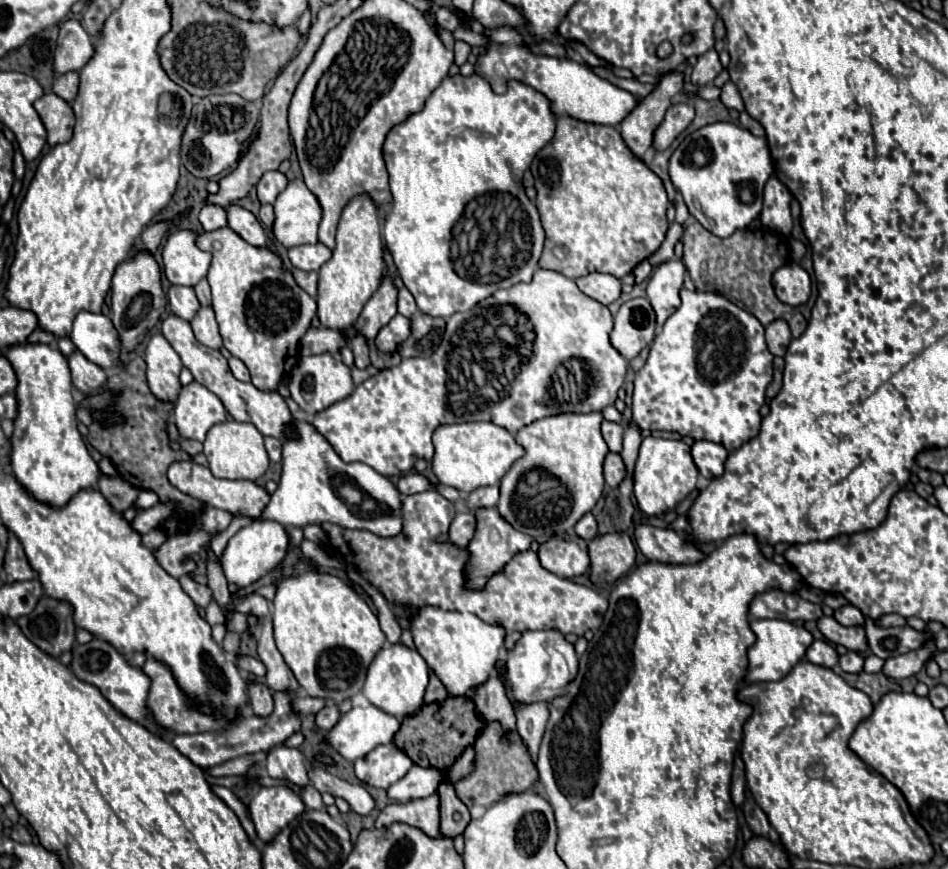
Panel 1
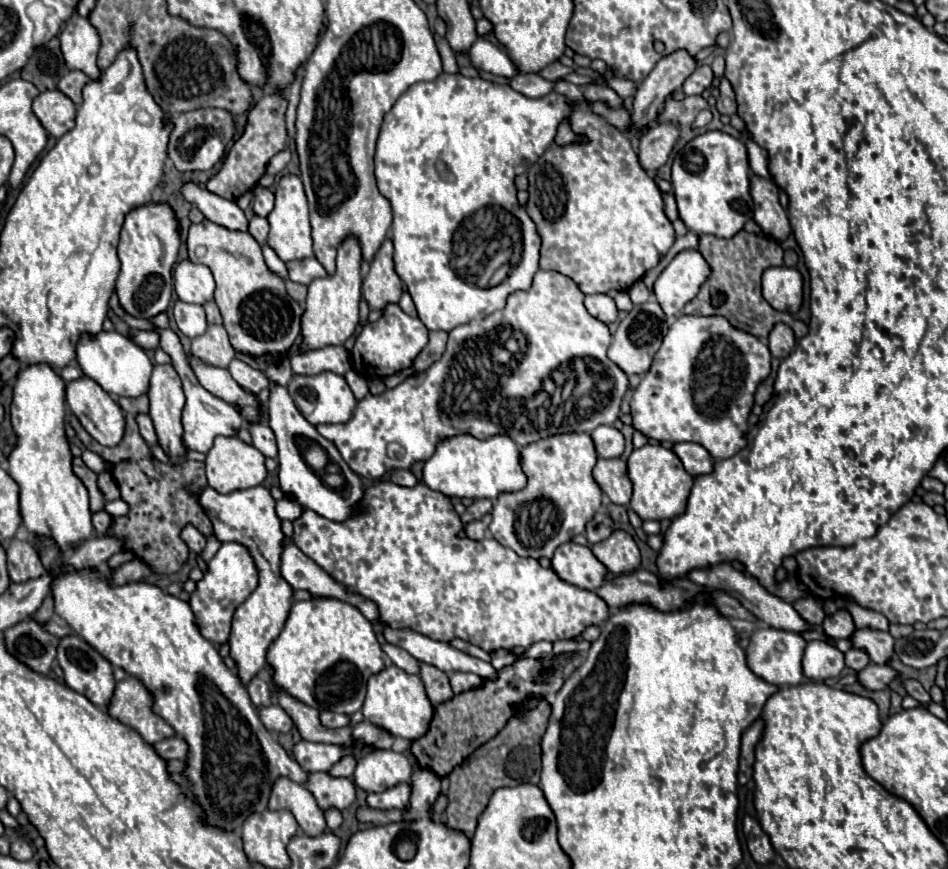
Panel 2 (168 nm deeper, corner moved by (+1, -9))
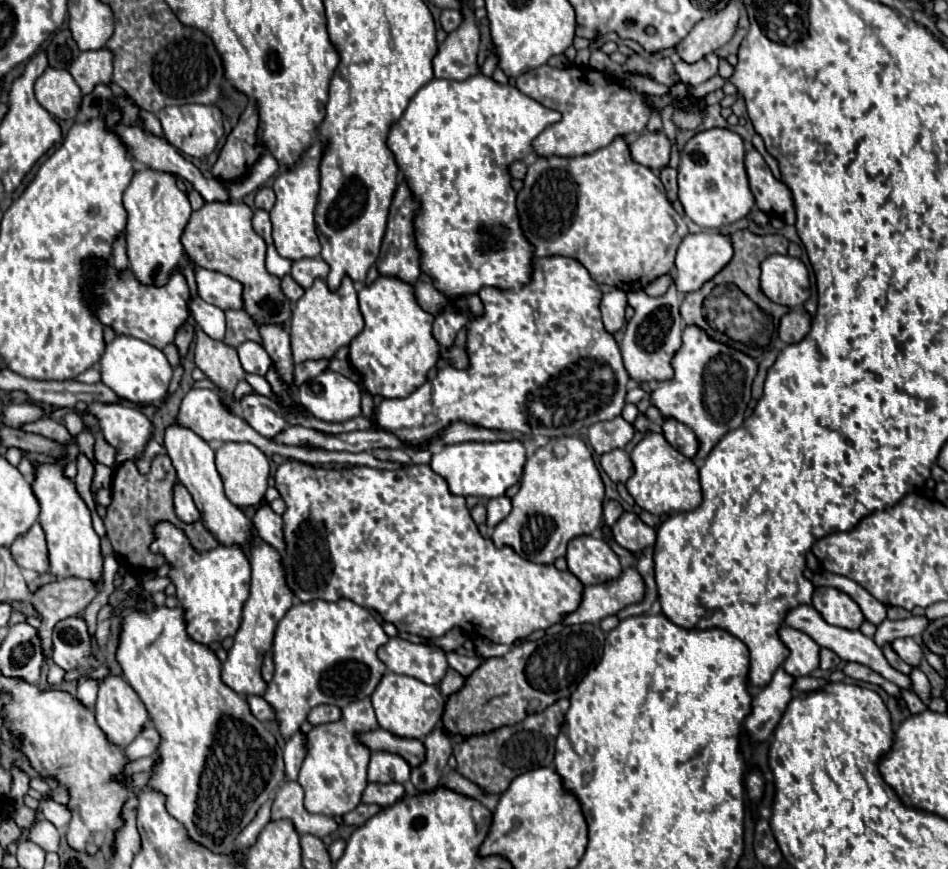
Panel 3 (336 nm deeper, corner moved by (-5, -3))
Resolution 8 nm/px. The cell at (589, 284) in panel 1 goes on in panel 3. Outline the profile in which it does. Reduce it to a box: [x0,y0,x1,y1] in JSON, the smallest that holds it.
[602,288,626,334]

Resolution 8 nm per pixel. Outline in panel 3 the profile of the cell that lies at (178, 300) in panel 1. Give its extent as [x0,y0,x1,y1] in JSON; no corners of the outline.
[190,298,226,340]

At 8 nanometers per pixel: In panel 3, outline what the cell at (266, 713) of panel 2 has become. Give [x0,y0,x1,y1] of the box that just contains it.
[246,696,274,722]

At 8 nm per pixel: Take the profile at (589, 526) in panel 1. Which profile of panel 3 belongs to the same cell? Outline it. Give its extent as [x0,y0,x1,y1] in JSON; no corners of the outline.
[604,500,624,526]

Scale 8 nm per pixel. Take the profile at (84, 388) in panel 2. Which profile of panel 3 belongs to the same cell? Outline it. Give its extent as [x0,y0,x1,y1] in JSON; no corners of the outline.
[88,402,154,464]

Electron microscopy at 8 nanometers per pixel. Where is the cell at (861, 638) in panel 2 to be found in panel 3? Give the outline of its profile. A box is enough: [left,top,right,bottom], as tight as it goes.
[892,638,922,666]

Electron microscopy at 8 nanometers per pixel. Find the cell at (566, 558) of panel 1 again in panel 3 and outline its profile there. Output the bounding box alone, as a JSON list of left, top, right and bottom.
[566,536,622,586]

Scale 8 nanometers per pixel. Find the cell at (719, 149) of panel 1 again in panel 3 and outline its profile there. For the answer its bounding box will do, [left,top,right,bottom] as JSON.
[678,128,754,228]

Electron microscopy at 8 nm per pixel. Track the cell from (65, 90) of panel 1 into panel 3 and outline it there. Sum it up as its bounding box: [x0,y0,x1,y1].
[68,48,114,94]

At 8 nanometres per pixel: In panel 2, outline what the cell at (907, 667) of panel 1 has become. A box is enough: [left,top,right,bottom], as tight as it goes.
[858,664,902,690]

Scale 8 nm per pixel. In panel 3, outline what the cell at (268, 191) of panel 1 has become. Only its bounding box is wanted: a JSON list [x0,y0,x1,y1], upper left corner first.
[254,186,276,212]

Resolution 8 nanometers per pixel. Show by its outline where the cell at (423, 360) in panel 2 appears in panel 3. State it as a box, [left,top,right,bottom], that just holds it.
[448,328,470,370]

